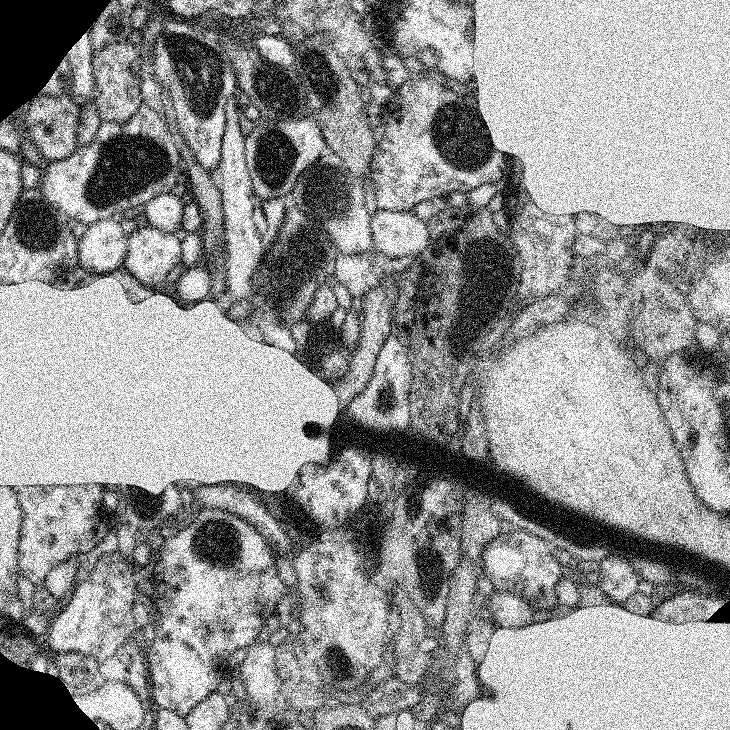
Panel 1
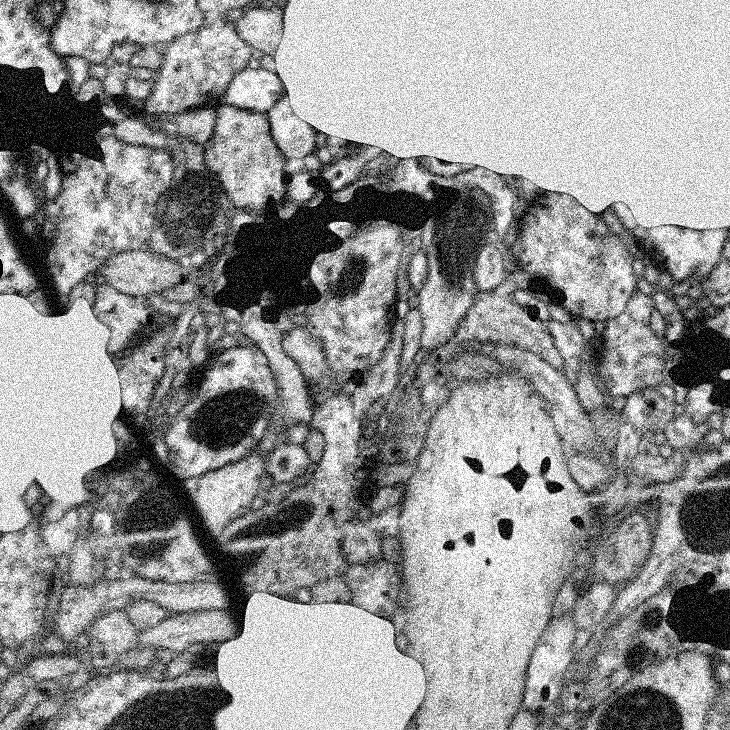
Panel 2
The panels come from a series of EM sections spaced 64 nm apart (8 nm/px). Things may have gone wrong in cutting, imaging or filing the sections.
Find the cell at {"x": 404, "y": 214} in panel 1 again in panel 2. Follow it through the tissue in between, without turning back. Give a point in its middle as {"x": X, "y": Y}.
{"x": 490, "y": 270}

